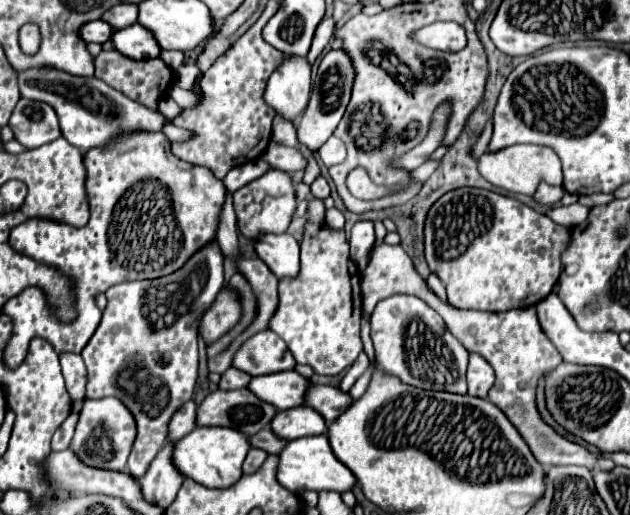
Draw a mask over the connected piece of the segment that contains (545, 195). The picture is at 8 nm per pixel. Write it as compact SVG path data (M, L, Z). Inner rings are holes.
M542 183L542 185L536 189L536 193L534 193L532 197L534 197L534 201L540 203L540 205L556 205L556 203L562 201L564 195L566 195L564 187L560 187L560 185L554 187L554 185Z

